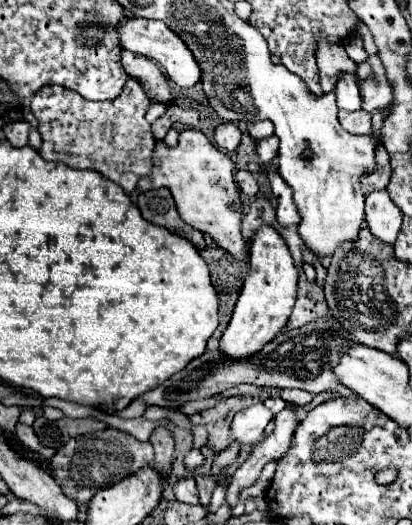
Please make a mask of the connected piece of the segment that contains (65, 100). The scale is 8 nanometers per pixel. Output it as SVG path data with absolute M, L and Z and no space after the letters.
M128 78L122 94L110 102L92 102L74 90L52 84L34 94L30 110L38 120L38 132L42 134L40 154L44 160L62 162L70 168L88 168L104 174L116 182L126 194L130 194L138 180L152 172L154 136L146 122L146 110L152 106L152 98L144 92L142 84Z

